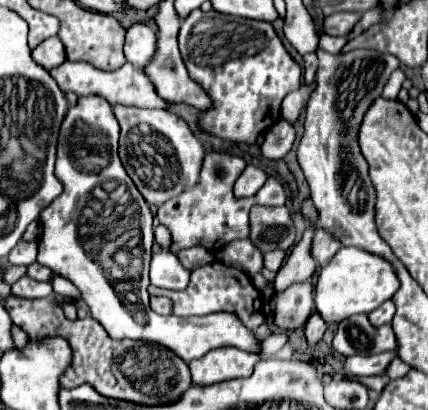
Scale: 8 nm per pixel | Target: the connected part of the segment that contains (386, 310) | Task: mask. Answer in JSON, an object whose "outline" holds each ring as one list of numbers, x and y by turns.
{"outline":[[386,300,382,306,378,306,374,312,370,312,370,314,368,314,368,318,370,318,372,326,376,326,376,328,378,328,378,326,382,326,382,324,392,322,394,312,396,312,394,302,392,302,392,300]]}

